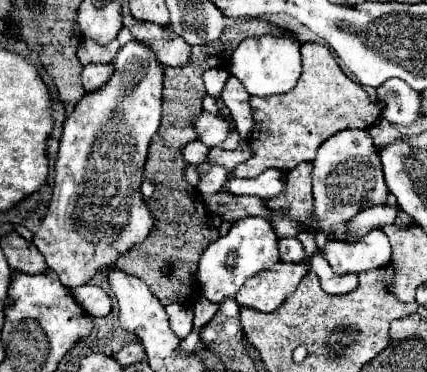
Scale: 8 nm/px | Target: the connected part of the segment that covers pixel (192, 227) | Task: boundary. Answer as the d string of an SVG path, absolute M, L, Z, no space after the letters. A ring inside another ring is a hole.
M251 18L251 20L239 20L229 22L223 30L223 36L215 40L215 44L195 46L191 52L191 64L179 66L179 68L165 68L163 74L163 118L157 134L151 140L147 166L145 166L145 180L153 182L157 186L153 198L147 200L153 216L155 226L147 240L137 248L127 252L127 256L121 256L115 266L119 266L121 272L127 272L131 276L141 278L147 286L151 286L151 292L159 298L163 306L167 304L183 304L191 306L199 298L199 284L195 280L197 274L197 260L201 252L219 238L215 228L207 226L209 214L207 208L195 200L193 186L185 180L185 168L187 162L183 160L183 146L197 140L197 132L193 128L195 118L201 114L203 98L207 96L203 86L203 72L209 68L227 68L231 54L235 48L249 36L261 36L261 34L285 34L279 26L269 24L263 18ZM199 204L199 206L197 206ZM165 264L173 266L173 276L167 278L161 274L161 268ZM195 295L195 296L193 296Z

